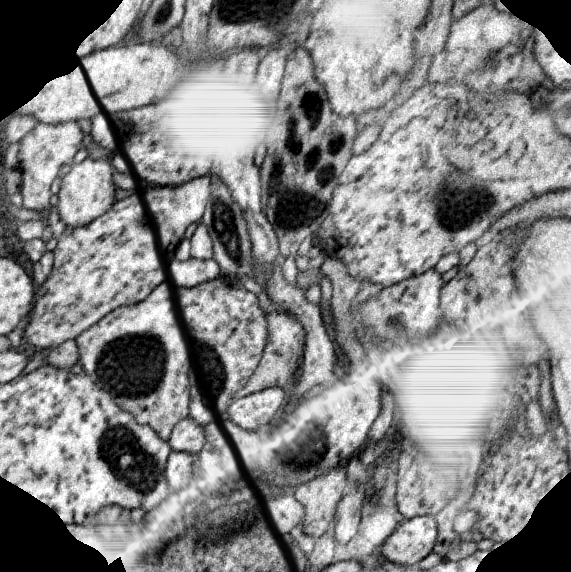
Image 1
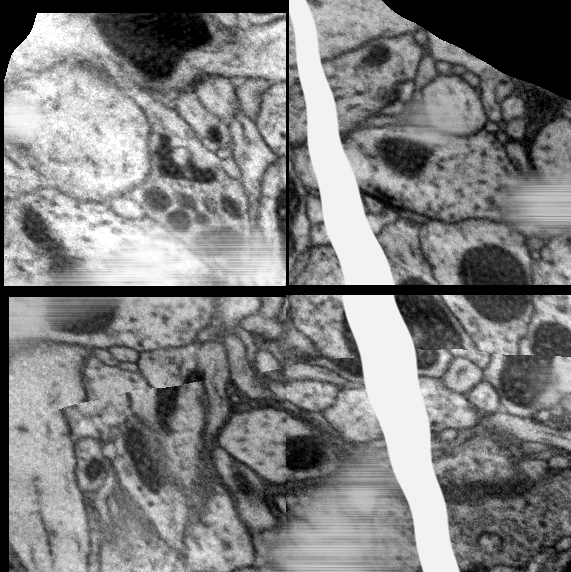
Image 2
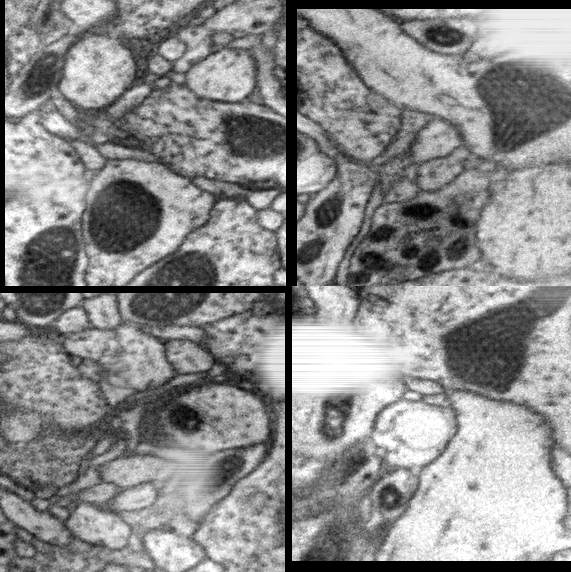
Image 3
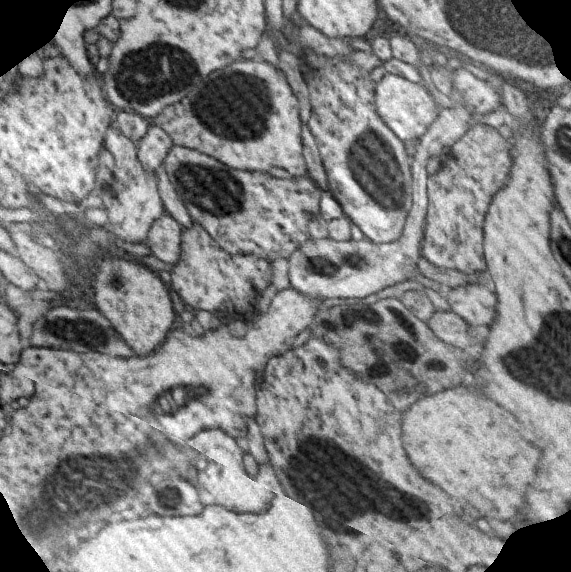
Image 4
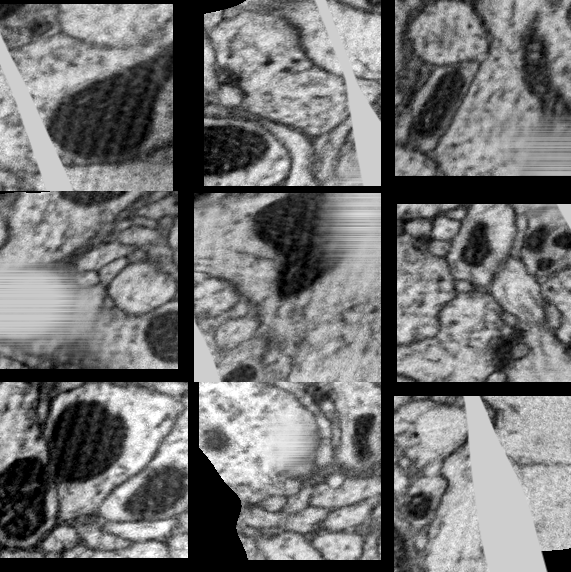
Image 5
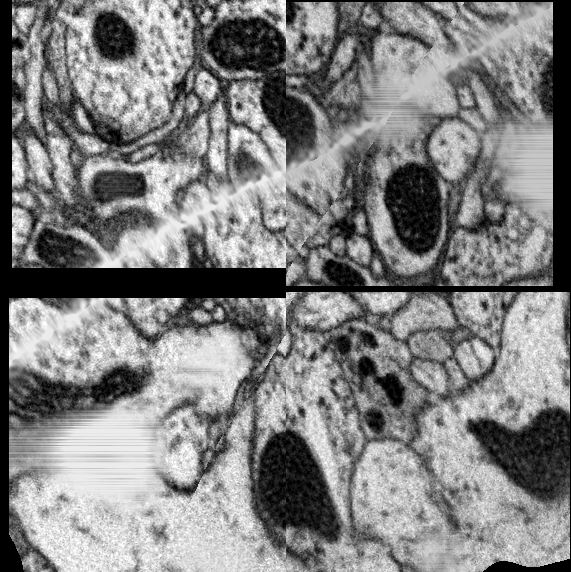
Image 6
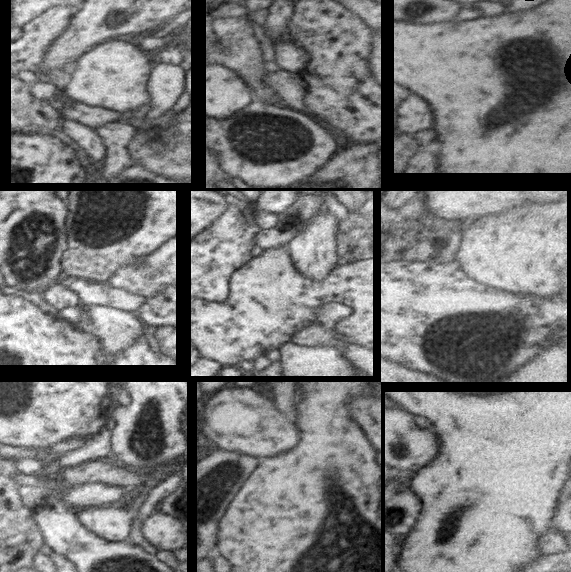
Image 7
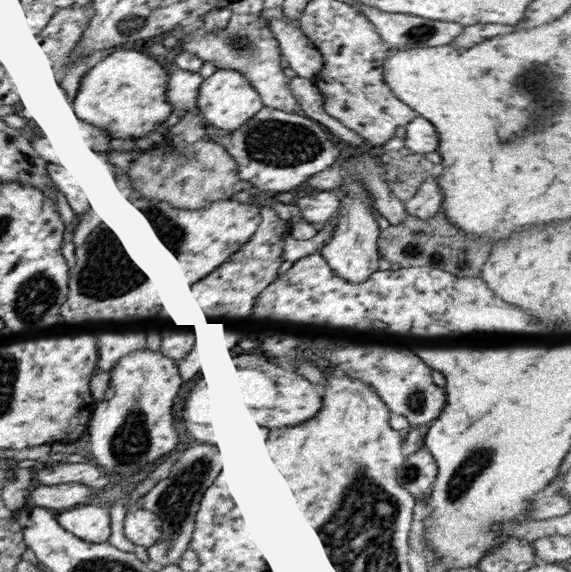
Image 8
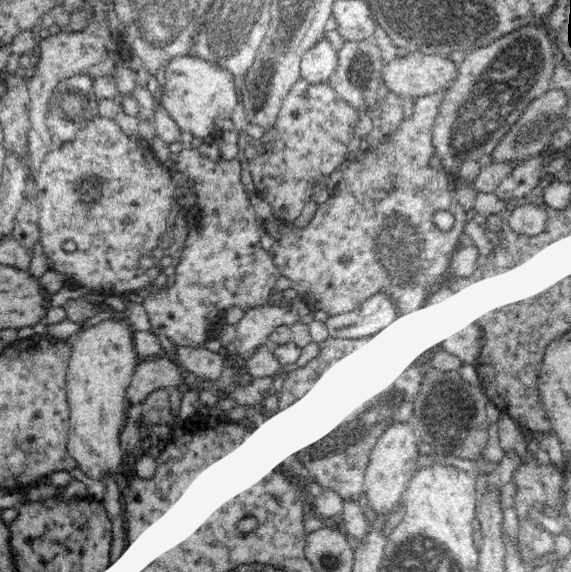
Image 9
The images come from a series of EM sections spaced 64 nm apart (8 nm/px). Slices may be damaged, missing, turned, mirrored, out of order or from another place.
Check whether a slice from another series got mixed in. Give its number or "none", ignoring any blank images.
9

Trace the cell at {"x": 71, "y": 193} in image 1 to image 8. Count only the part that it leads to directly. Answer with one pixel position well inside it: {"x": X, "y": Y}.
{"x": 227, "y": 100}

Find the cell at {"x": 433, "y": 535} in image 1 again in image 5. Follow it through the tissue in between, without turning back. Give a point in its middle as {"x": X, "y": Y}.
{"x": 399, "y": 165}

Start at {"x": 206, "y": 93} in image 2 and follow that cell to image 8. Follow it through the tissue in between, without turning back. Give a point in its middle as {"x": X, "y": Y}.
{"x": 422, "y": 136}

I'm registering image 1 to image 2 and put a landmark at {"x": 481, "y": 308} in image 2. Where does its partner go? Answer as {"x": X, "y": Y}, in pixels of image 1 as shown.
{"x": 161, "y": 376}

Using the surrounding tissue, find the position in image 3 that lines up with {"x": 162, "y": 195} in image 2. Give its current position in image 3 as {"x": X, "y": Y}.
{"x": 454, "y": 245}

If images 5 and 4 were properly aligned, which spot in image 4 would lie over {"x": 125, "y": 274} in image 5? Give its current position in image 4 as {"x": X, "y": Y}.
{"x": 402, "y": 83}

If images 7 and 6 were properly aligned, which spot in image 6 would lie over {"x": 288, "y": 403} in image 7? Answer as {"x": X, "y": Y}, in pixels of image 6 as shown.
{"x": 182, "y": 326}

